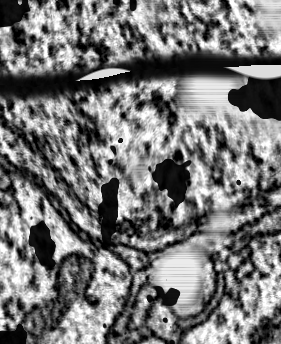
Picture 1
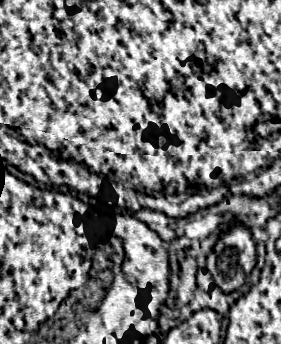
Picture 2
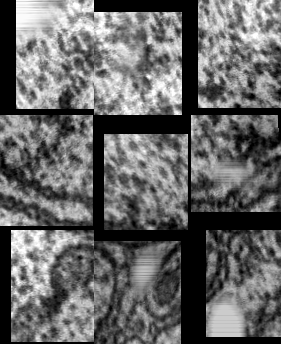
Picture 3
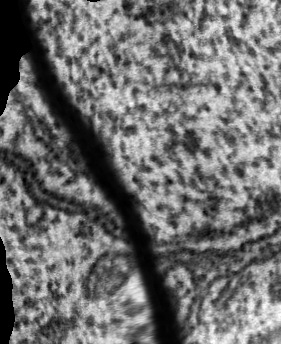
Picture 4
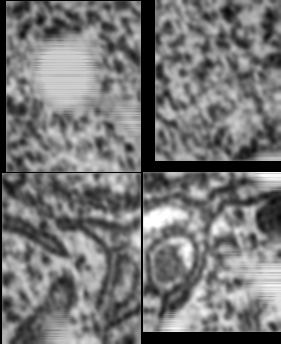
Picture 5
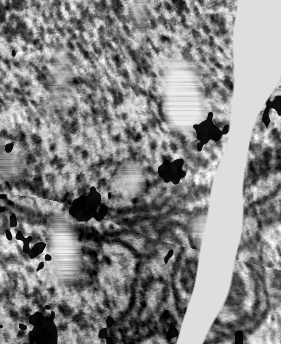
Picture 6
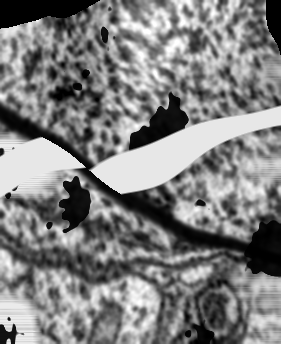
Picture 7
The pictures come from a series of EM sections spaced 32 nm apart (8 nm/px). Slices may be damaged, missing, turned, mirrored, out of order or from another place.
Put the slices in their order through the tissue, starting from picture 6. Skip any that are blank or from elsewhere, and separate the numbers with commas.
6, 4, 3, 1, 2, 7, 5

